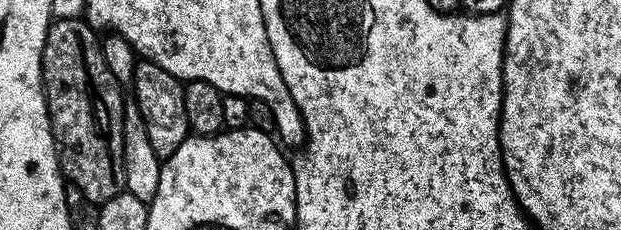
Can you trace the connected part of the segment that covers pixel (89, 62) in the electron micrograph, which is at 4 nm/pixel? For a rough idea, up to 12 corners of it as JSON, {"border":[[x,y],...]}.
{"border":[[52,19],[43,92],[64,177],[124,191],[121,82],[86,19]]}

